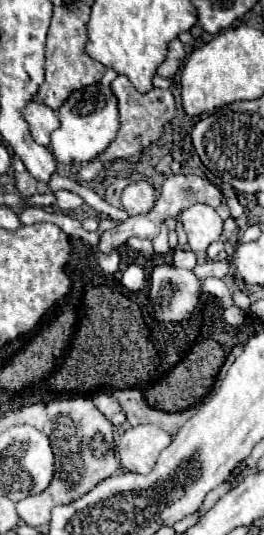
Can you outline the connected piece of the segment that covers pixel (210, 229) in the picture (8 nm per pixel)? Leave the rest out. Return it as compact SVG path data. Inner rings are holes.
M199 203L183 211L179 221L183 223L189 237L189 249L195 253L205 253L205 249L217 241L223 231L223 219L217 215L217 211Z

